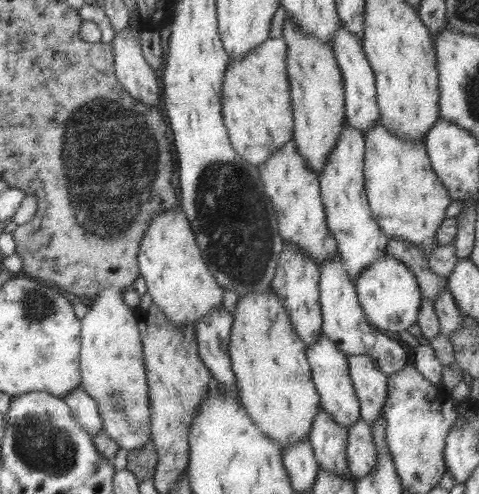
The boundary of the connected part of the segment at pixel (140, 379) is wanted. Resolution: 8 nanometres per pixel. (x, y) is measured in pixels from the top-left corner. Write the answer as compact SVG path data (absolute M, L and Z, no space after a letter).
M104 286L88 306L81 319L81 343L79 353L80 387L97 403L103 421L103 430L126 450L142 448L152 437L150 397L146 379L143 343L138 330L138 320L132 309L124 302L123 293L114 286Z

